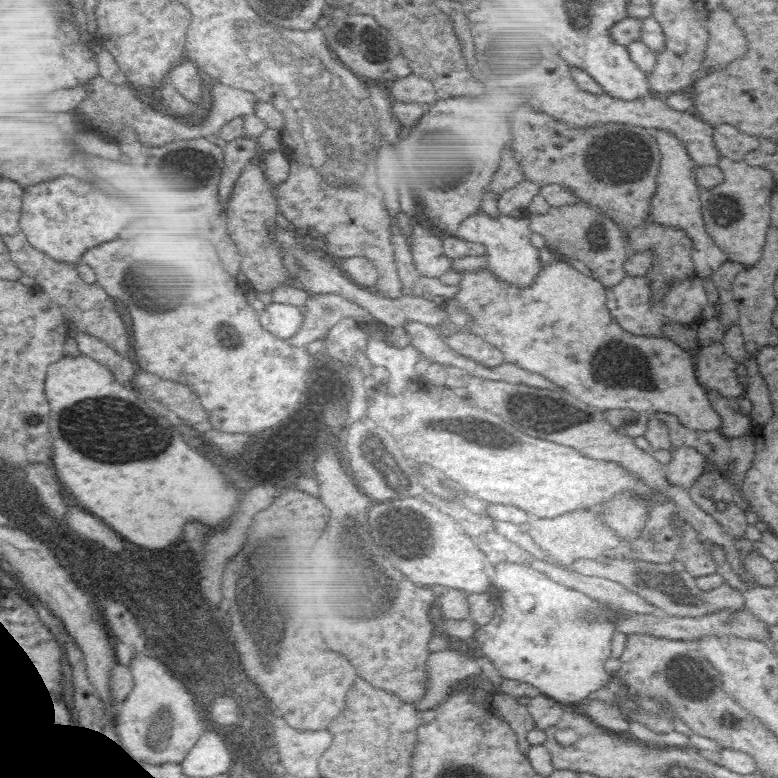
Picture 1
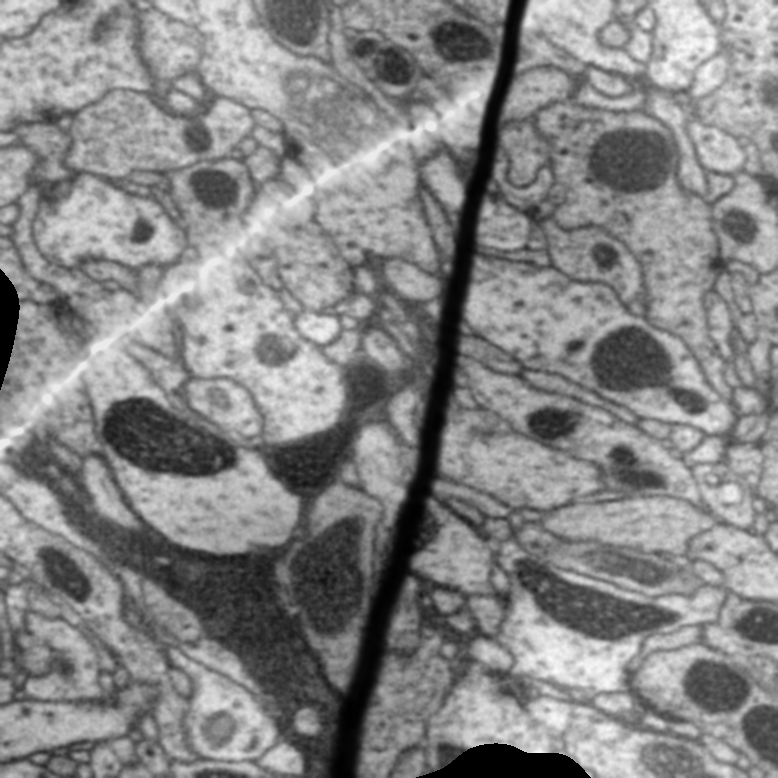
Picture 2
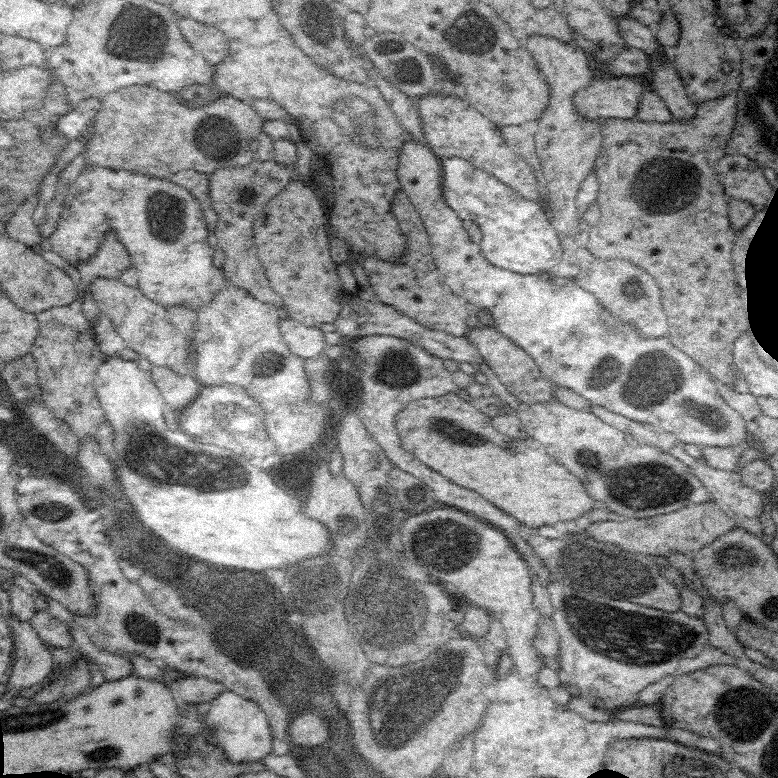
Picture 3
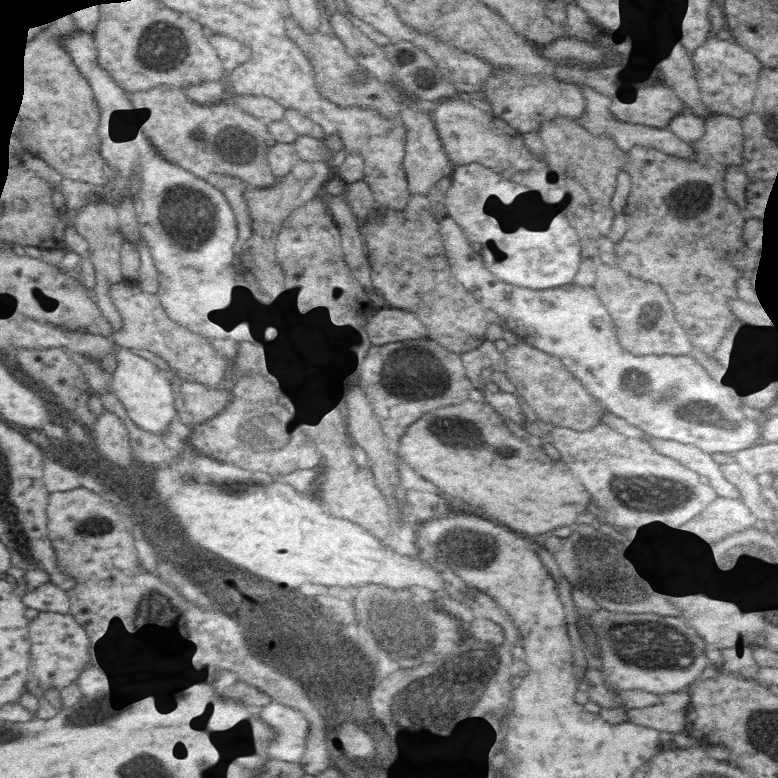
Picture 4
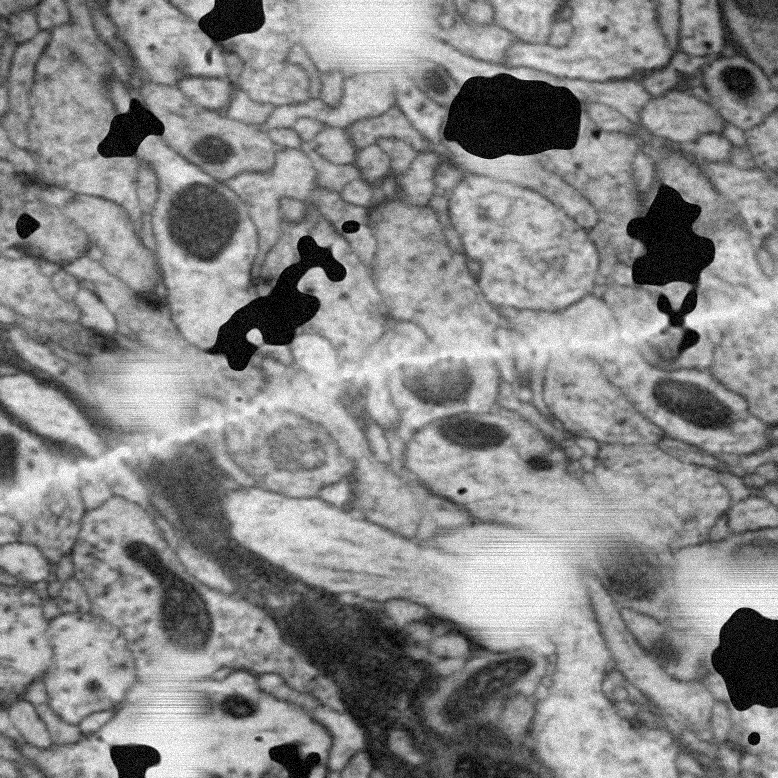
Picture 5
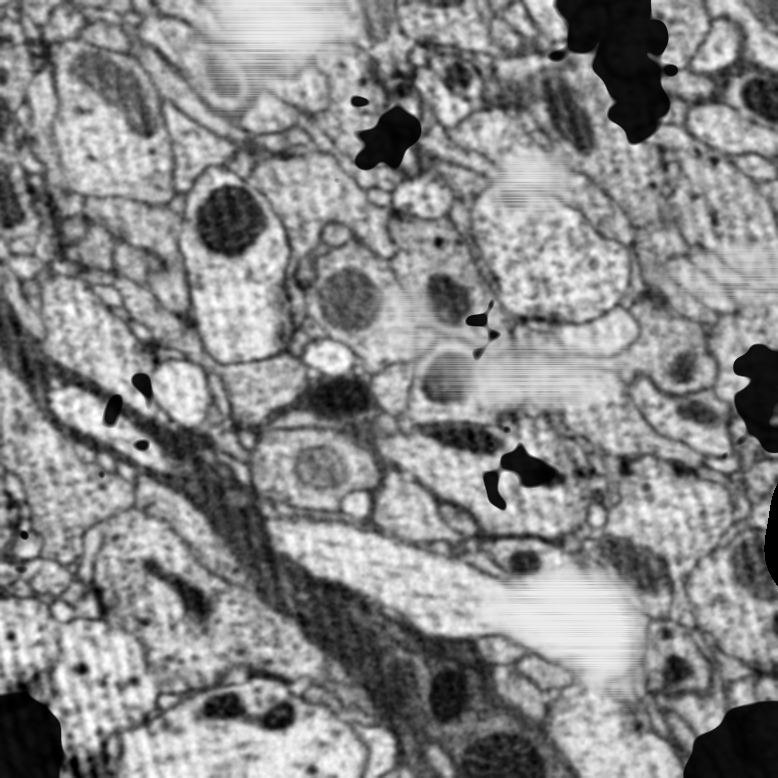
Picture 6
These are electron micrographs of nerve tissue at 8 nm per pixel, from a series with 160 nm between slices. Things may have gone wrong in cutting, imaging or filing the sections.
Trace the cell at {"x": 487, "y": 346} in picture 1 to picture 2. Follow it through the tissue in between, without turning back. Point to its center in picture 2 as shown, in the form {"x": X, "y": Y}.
{"x": 481, "y": 351}

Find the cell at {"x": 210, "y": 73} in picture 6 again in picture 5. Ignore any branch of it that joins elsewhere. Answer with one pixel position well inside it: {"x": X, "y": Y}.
{"x": 208, "y": 94}

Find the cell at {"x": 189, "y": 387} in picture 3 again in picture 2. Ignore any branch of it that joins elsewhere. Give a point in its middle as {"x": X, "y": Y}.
{"x": 168, "y": 374}

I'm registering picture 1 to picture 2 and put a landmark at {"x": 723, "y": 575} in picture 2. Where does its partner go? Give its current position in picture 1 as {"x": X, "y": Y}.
{"x": 724, "y": 584}

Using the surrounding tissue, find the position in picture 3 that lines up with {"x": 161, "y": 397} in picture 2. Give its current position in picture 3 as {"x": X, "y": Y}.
{"x": 142, "y": 401}

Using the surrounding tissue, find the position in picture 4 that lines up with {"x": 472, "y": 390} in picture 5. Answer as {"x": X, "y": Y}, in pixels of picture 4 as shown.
{"x": 466, "y": 393}

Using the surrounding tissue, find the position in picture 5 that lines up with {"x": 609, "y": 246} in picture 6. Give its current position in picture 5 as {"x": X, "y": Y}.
{"x": 602, "y": 248}

